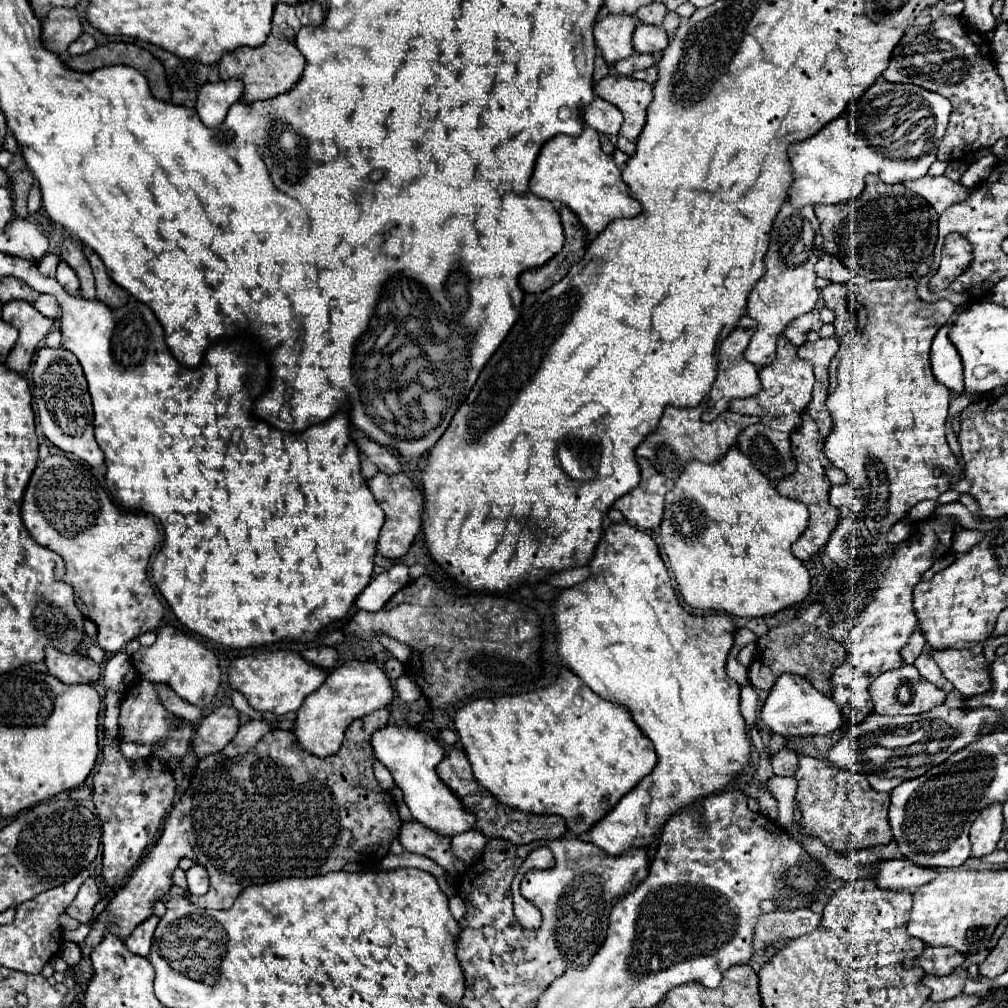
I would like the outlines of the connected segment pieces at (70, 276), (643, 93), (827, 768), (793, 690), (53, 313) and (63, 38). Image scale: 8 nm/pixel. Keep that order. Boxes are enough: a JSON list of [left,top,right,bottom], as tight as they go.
[[57,262,79,296],[595,74,653,142],[789,756,893,852],[761,674,841,738],[33,294,59,320],[41,8,83,56]]

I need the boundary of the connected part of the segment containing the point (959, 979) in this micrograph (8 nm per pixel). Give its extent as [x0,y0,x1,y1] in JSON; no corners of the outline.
[923,968,967,1002]

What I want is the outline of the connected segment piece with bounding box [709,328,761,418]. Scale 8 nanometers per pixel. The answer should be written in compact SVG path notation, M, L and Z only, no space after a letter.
M735 328L723 342L719 348L719 366L717 366L717 380L711 388L709 394L709 406L713 408L709 416L717 416L719 412L725 412L729 408L729 400L733 398L747 398L747 396L755 396L761 390L761 382L759 382L759 374L757 374L757 366L747 362L743 352L749 344L749 338L753 336L753 328Z

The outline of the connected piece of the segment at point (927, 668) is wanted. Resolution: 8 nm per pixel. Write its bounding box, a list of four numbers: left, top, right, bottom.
[915,648,953,692]

